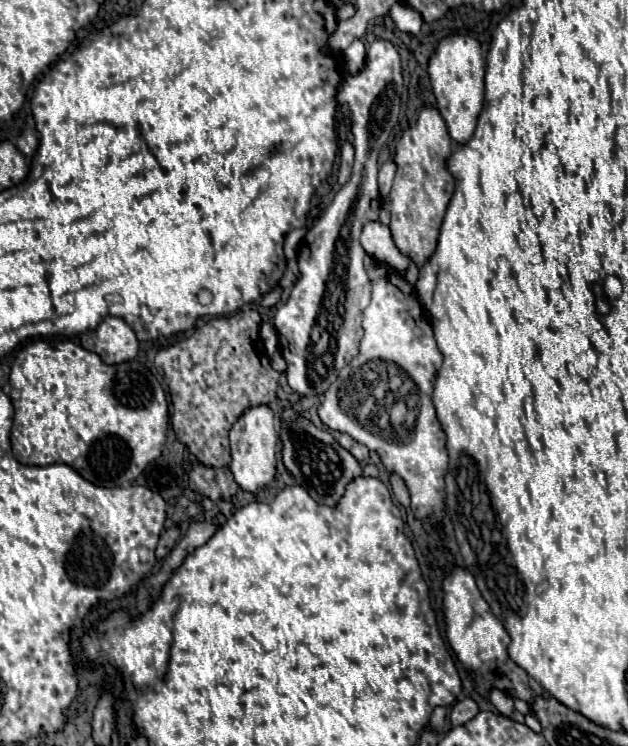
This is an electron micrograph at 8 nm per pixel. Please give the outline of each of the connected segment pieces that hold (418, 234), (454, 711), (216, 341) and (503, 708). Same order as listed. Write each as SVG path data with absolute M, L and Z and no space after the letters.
M425 104L415 126L401 134L395 148L393 160L397 164L397 174L393 190L383 204L391 210L389 228L393 232L393 242L403 254L411 256L417 266L423 266L423 262L435 252L441 220L453 196L453 176L449 176L449 170L445 168L445 156L449 156L451 144L451 136L439 110Z
M461 698L451 706L449 718L451 718L451 724L457 726L457 724L465 724L465 720L471 720L477 712L479 712L479 706L473 698Z
M239 310L231 316L223 316L223 318L213 318L209 320L205 326L197 328L189 338L185 338L183 342L171 346L171 348L165 348L161 352L157 352L155 356L155 368L157 372L163 376L165 384L169 386L169 394L171 394L171 402L173 402L173 418L171 418L171 424L173 424L173 430L175 430L175 436L179 442L183 442L191 454L197 456L199 462L207 464L207 466L225 466L231 462L231 456L229 456L229 430L231 426L241 418L241 414L247 410L247 408L253 408L253 406L261 406L261 404L269 404L275 400L275 392L277 392L277 384L279 384L279 372L275 372L269 364L269 358L267 354L263 352L263 346L257 346L253 340L257 340L257 334L259 334L259 324L261 324L261 316L257 310Z
M491 688L489 690L489 700L493 702L493 706L503 714L503 716L509 716L511 710L513 710L513 700L511 696L507 696L505 692L501 692L499 688Z

